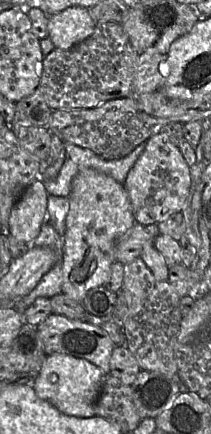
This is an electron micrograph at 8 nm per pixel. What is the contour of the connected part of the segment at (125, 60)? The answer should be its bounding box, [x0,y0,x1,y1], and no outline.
[38,23,138,111]

